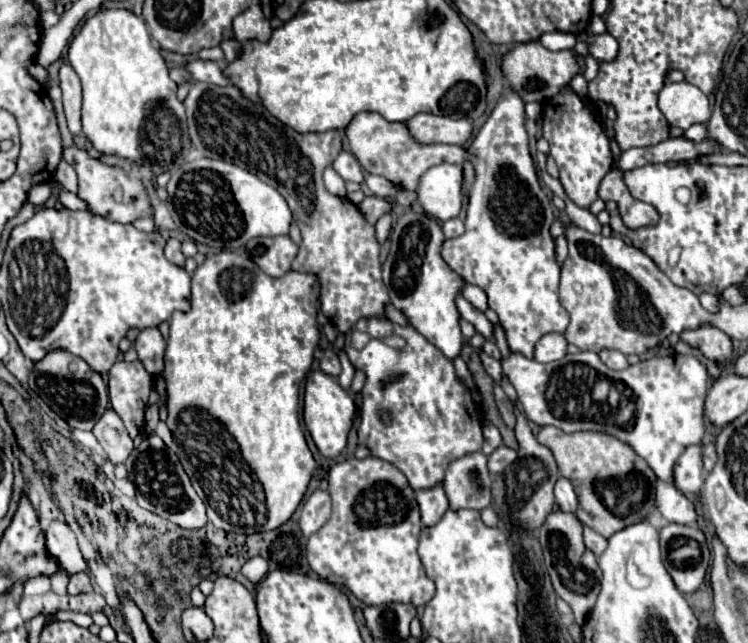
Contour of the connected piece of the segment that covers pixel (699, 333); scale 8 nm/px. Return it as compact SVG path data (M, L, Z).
M702 326L698 330L686 330L680 340L692 348L698 348L708 360L722 364L732 358L732 340L722 330L712 326Z

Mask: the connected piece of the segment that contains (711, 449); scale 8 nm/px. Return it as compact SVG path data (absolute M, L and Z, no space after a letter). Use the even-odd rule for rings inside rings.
M714 442L704 446L702 458L704 458L704 470L706 470L706 472L712 472L714 464L716 464L716 446L714 446Z

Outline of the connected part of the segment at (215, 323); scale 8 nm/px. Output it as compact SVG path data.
M220 252L210 258L202 266L196 268L192 274L192 308L188 312L176 312L172 314L170 320L170 336L168 336L168 348L164 354L164 372L162 376L166 378L168 384L168 428L176 440L176 444L182 448L186 458L180 458L186 474L192 480L194 490L198 496L204 500L208 508L208 520L226 532L236 532L236 534L256 534L256 532L266 532L282 526L284 522L290 520L298 504L302 502L306 488L310 484L310 478L314 474L316 462L312 458L312 452L306 444L304 432L299 418L299 392L300 385L305 380L310 366L312 366L312 354L318 344L320 332L316 324L316 314L320 310L320 284L318 278L312 274L300 274L300 272L286 272L282 278L272 278L264 274L262 270L254 270L250 274L250 260L242 258L234 252Z

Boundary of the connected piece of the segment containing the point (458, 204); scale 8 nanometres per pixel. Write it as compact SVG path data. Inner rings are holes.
M438 164L420 176L416 202L438 222L456 218L462 208L462 168L458 164Z

